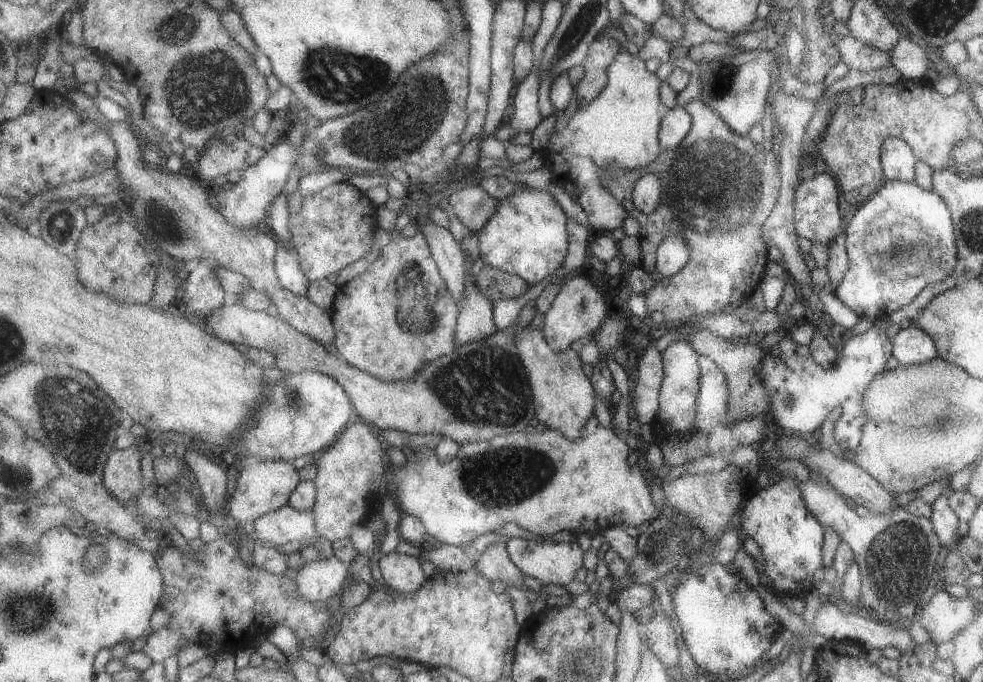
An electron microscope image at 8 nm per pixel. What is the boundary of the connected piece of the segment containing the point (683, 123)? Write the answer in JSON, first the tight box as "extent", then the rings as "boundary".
{"extent":[659,105,692,151],"boundary":[[[677,105],[664,112],[659,137],[662,149],[666,151],[679,146],[691,130],[692,122],[691,113],[684,106]]]}

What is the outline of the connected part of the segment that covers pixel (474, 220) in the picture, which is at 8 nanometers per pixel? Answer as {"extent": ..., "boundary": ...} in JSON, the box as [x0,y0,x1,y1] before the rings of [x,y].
{"extent":[448,184,499,232],"boundary":[[[479,184],[455,190],[448,198],[459,217],[464,232],[479,232],[489,222],[498,207],[499,199],[488,195]]]}

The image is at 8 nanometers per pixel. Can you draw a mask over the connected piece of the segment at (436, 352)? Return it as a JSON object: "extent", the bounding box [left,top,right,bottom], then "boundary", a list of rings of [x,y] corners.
{"extent":[331,205,461,382],"boundary":[[[385,205],[377,206],[379,227],[393,234],[392,241],[381,249],[379,258],[370,264],[366,271],[340,287],[331,306],[332,321],[336,330],[334,344],[340,357],[359,370],[391,382],[407,381],[416,377],[427,362],[451,354],[457,348],[454,339],[455,326],[461,306],[440,273],[427,237],[423,232],[409,238],[400,236],[399,232],[393,229],[397,215]]]}

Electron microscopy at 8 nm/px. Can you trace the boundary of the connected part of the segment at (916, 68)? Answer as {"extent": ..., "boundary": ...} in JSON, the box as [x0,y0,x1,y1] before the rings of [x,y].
{"extent":[887,38,933,79],"boundary":[[[898,38],[887,52],[889,63],[900,72],[902,78],[918,79],[933,62],[930,50],[908,38]]]}

